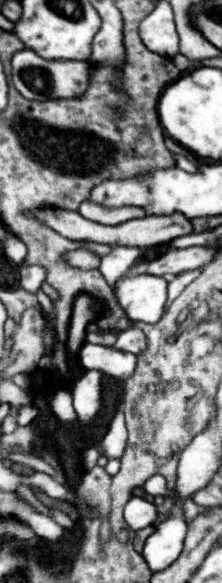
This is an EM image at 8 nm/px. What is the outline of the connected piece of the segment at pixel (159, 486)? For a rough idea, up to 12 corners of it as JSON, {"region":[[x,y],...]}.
{"region":[[154,475],[144,483],[150,495],[174,497],[176,491],[168,489],[166,479]]}

